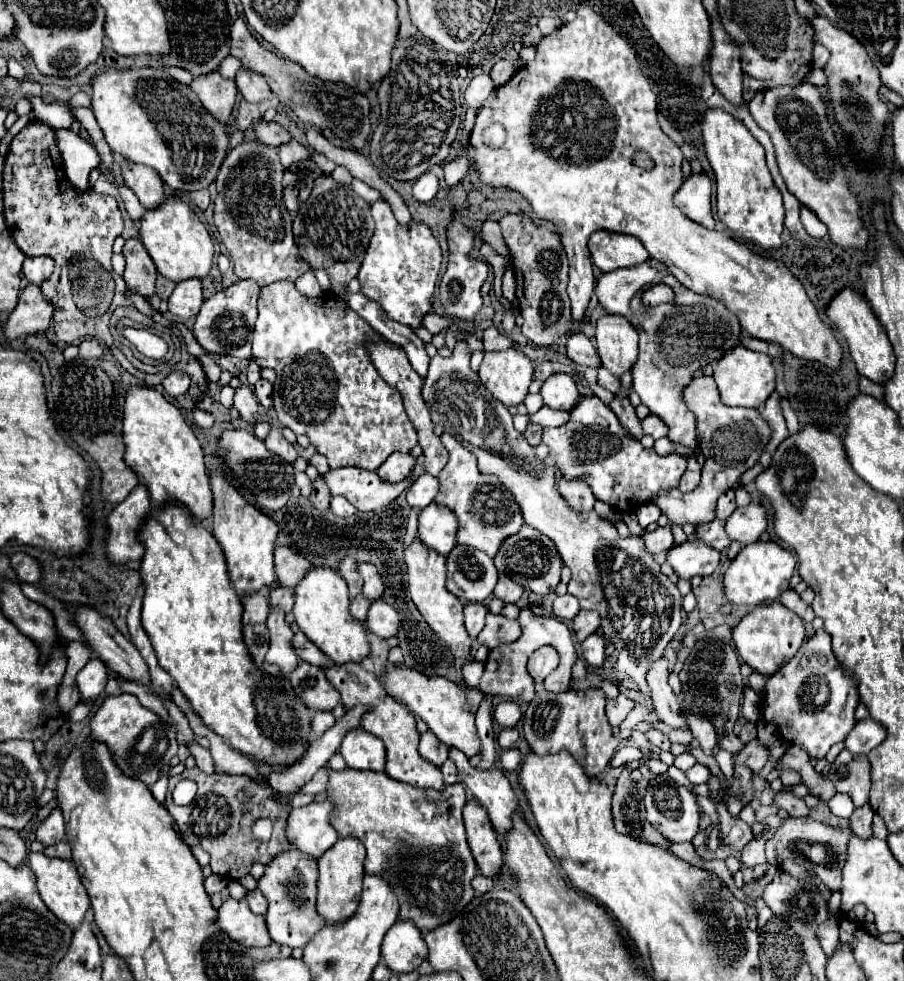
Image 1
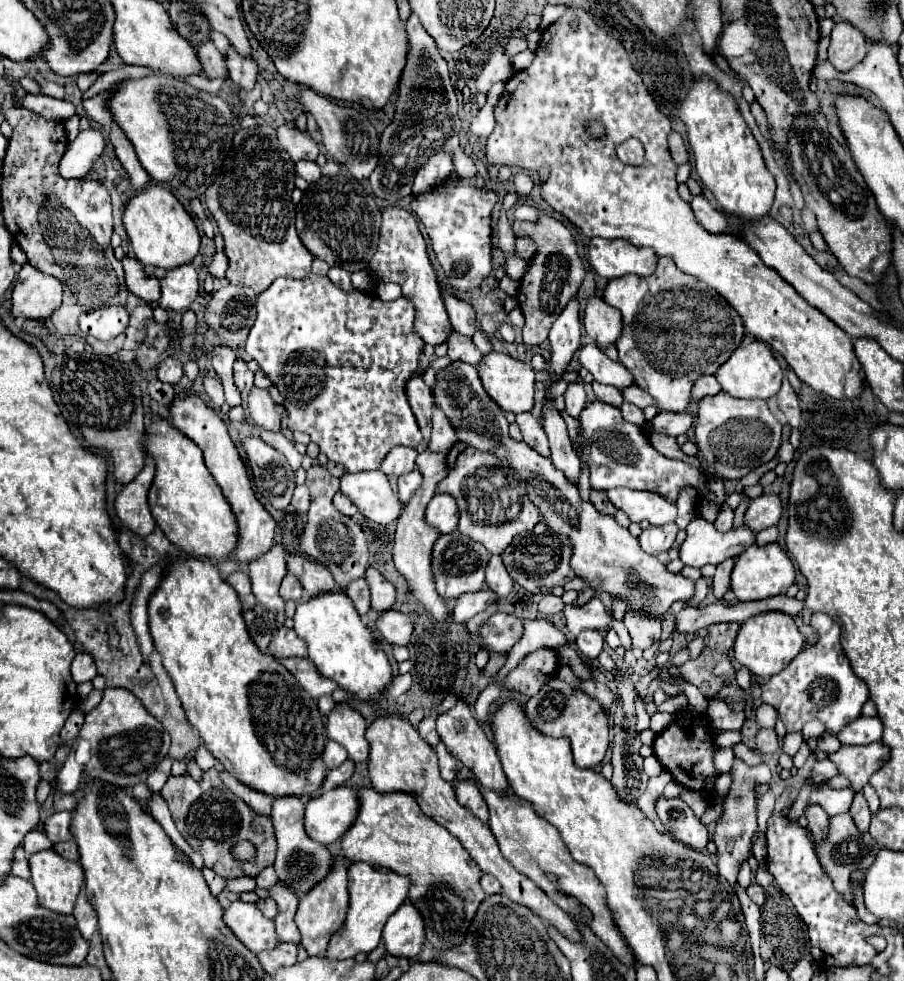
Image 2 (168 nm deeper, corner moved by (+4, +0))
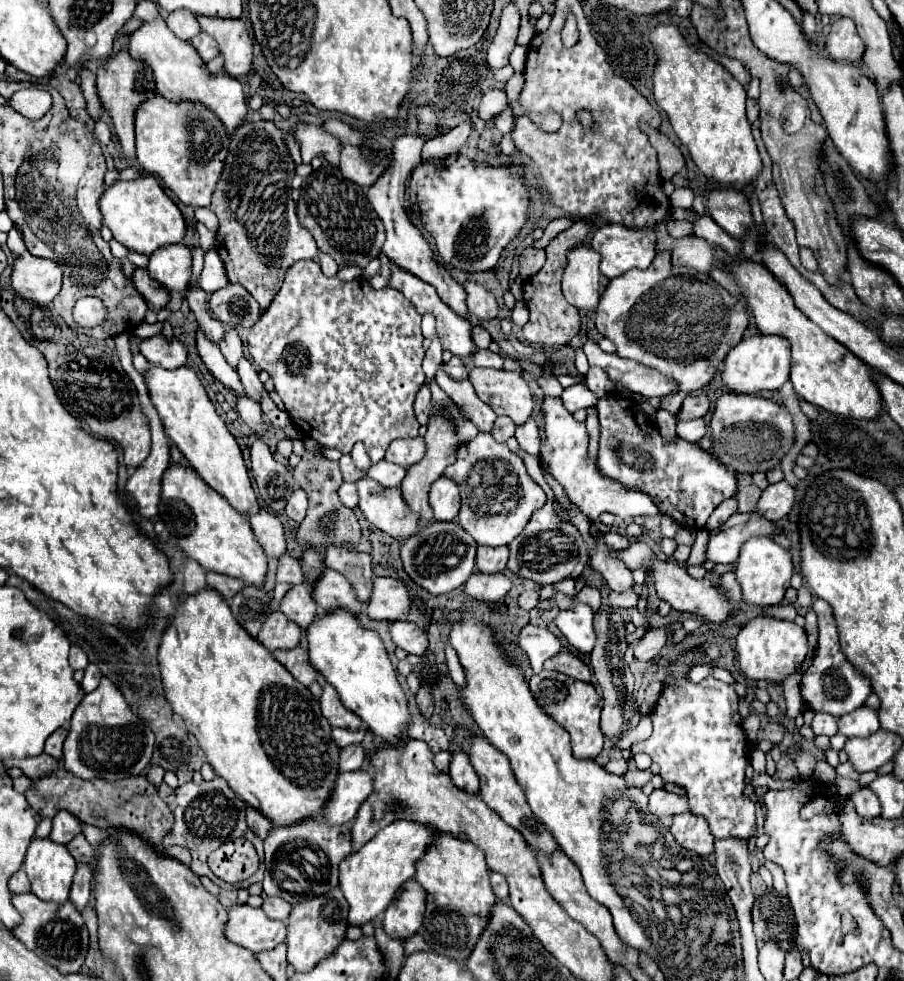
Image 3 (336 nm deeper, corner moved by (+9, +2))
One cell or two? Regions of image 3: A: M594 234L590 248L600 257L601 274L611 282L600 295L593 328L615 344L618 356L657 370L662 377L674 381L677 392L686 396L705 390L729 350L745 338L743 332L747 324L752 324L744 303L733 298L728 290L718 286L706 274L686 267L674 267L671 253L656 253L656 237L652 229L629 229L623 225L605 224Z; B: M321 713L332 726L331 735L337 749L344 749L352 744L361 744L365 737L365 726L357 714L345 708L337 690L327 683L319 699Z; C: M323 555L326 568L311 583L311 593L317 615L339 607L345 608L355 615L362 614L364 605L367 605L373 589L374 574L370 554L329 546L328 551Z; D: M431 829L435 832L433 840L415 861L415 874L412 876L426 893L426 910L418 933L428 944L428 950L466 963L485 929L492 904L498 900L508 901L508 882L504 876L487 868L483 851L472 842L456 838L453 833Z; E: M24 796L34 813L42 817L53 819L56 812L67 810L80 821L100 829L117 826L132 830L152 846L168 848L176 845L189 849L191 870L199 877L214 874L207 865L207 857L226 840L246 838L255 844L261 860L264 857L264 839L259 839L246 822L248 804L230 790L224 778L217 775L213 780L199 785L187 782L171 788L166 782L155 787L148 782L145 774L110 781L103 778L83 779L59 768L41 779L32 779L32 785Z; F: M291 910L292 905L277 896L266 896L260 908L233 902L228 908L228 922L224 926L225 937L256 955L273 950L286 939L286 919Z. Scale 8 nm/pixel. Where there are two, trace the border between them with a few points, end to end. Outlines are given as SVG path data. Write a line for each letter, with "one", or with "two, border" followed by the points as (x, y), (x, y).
A: two, border (656, 253), (652, 262), (646, 268), (631, 268), (610, 280)
B: two, border (363, 726), (355, 731), (336, 727), (332, 729)
C: two, border (326, 567), (336, 569), (346, 579), (352, 588), (353, 595), (363, 605)
D: two, border (490, 871), (488, 873), (489, 882), (492, 892), (498, 899)
E: two, border (156, 787), (158, 795), (173, 815), (172, 826), (162, 837), (162, 844)
F: two, border (260, 906), (260, 909), (267, 917), (285, 921)

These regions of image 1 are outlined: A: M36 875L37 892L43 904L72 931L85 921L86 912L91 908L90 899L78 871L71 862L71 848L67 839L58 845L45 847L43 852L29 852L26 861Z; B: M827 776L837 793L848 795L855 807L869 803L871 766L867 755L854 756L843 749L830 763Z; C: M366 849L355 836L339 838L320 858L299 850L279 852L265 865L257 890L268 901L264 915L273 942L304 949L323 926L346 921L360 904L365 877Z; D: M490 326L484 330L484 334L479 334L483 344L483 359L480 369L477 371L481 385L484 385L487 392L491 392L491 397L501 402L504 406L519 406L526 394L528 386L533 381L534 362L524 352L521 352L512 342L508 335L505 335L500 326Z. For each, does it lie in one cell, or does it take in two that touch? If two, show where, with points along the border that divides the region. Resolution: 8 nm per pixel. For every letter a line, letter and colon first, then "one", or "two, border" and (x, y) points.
A: two, border (42, 853), (46, 856), (59, 857), (70, 861)
B: one
C: two, border (317, 859), (315, 909), (326, 924)
D: two, border (515, 346), (500, 350), (484, 351)

